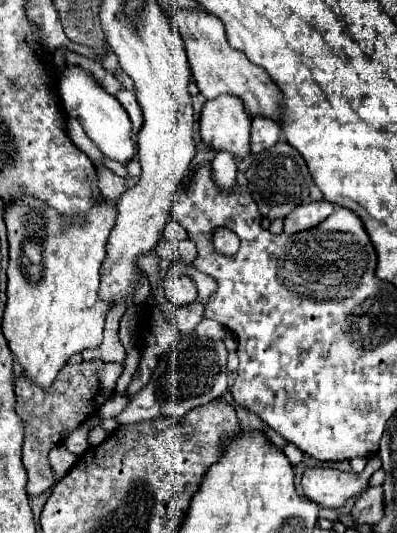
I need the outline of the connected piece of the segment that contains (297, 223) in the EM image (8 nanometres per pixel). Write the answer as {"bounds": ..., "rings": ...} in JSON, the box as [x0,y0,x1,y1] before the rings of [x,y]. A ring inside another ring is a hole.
{"bounds":[283,200,335,234],"rings":[[[327,200],[321,202],[309,202],[303,204],[301,208],[297,208],[297,212],[291,212],[283,224],[285,224],[285,234],[299,234],[305,230],[315,228],[317,224],[321,224],[327,216],[331,216],[331,212],[335,210],[335,206]]]}

